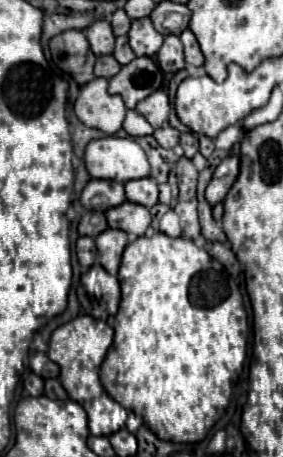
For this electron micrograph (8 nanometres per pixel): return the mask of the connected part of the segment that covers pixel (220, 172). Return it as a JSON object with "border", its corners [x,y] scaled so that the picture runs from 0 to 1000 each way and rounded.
{"border":[[[799,344],[756,374],[749,396],[728,409],[728,435],[756,453],[792,440],[799,422],[813,418],[820,400],[841,387],[841,344]]]}

